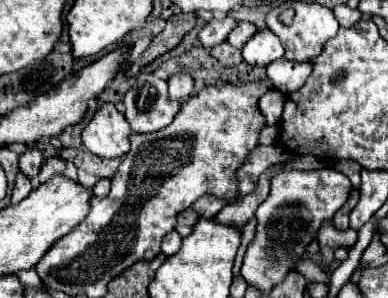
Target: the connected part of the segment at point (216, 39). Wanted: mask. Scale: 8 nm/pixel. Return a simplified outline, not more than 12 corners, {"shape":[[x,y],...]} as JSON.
{"shape":[[212,18],[198,34],[204,48],[228,38],[236,20]]}

